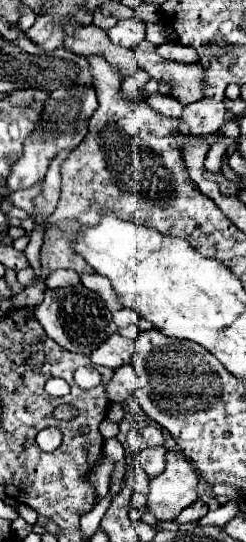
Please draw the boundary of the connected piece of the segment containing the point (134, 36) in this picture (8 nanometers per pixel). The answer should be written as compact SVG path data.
M141 18L121 20L113 28L107 30L107 36L117 46L135 48L145 38L145 22Z

